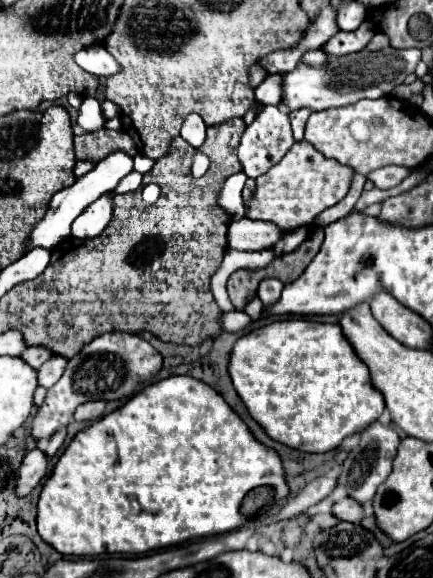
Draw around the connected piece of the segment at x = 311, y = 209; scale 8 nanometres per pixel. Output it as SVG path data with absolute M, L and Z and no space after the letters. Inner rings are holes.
M306 140L298 142L288 150L288 154L272 166L266 174L256 178L256 190L252 200L248 202L248 218L250 220L262 220L262 222L274 222L280 230L296 230L300 226L310 226L314 218L340 202L352 180L354 172L348 170L348 166L340 166L338 162L332 162L330 158L324 158L308 146Z

